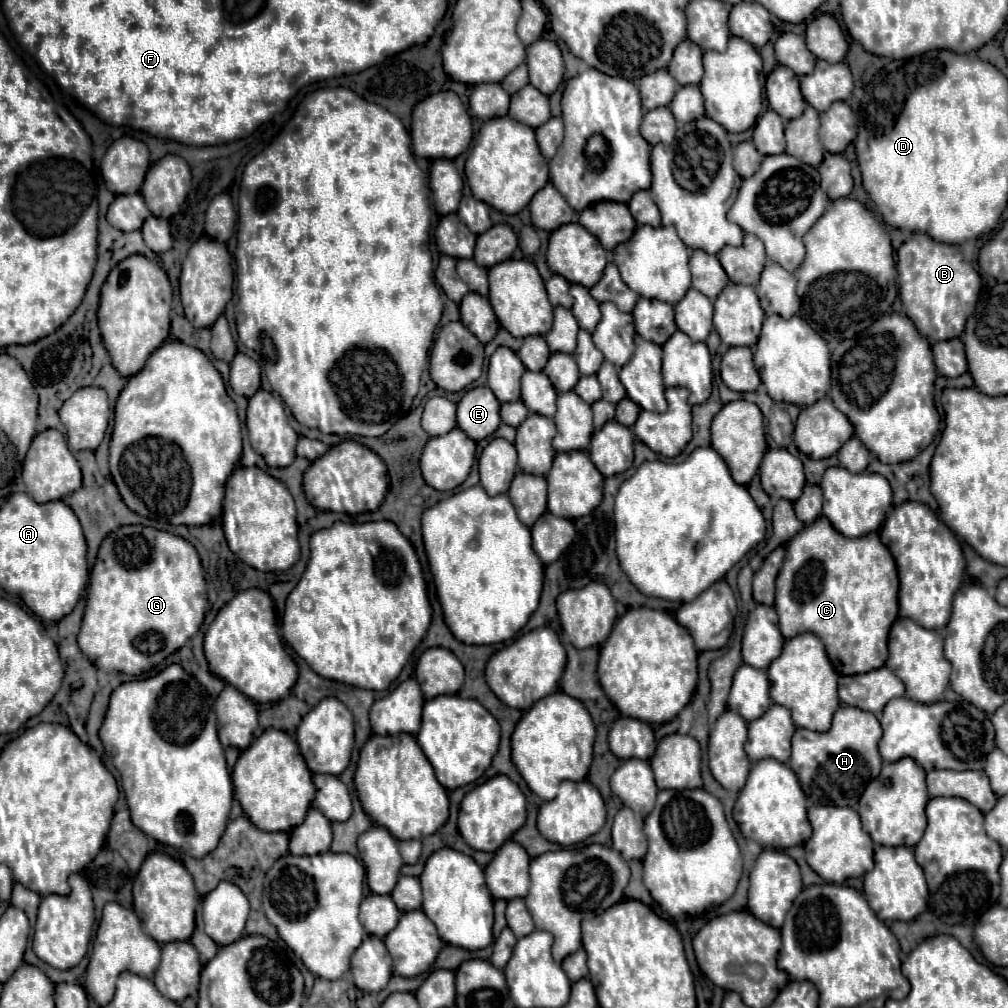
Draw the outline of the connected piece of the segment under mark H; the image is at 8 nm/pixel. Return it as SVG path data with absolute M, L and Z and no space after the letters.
M842 705L834 713L832 727L826 733L796 729L788 765L798 775L810 805L856 807L866 785L878 777L882 769L882 757L878 753L880 737L882 727L876 715L848 705Z

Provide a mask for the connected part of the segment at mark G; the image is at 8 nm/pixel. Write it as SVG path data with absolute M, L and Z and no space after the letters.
M128 525L108 535L98 551L96 565L90 573L90 587L86 597L86 611L78 645L88 659L102 671L120 671L126 675L140 675L160 665L168 655L178 651L192 635L198 633L204 621L208 603L204 569L196 549L182 537L166 531L156 531L142 525Z

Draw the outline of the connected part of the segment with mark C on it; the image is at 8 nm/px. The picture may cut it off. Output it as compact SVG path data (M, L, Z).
M818 517L786 545L786 559L776 579L774 609L786 639L798 633L814 633L822 639L838 675L856 675L878 669L888 657L888 633L898 617L898 573L892 553L882 545L878 533L848 539L838 533L826 517Z

